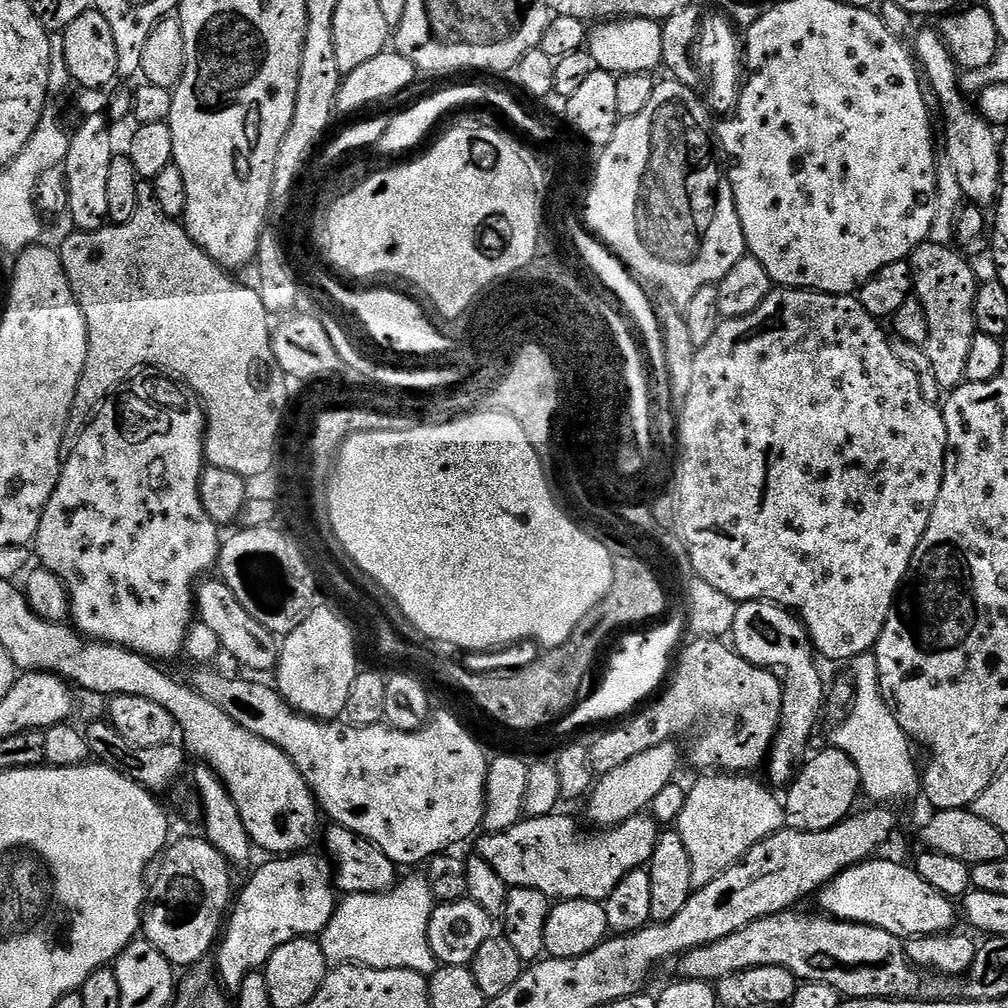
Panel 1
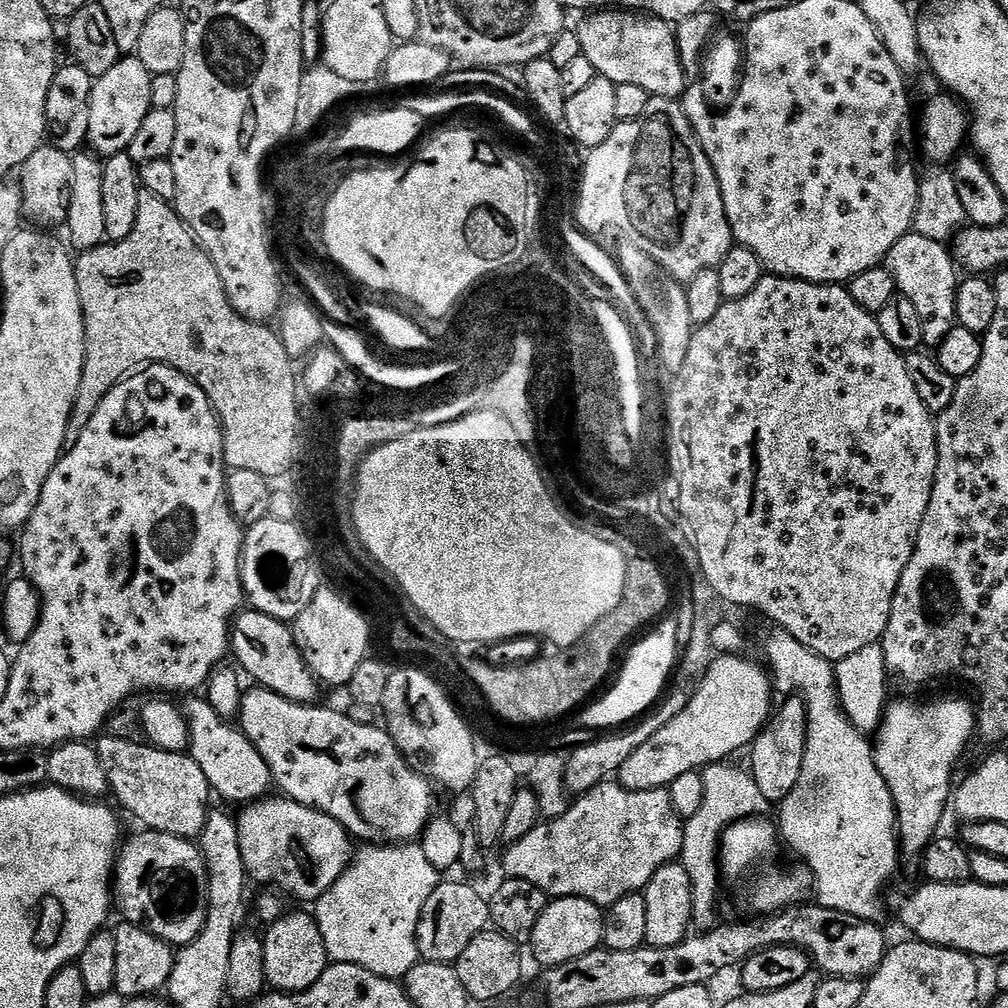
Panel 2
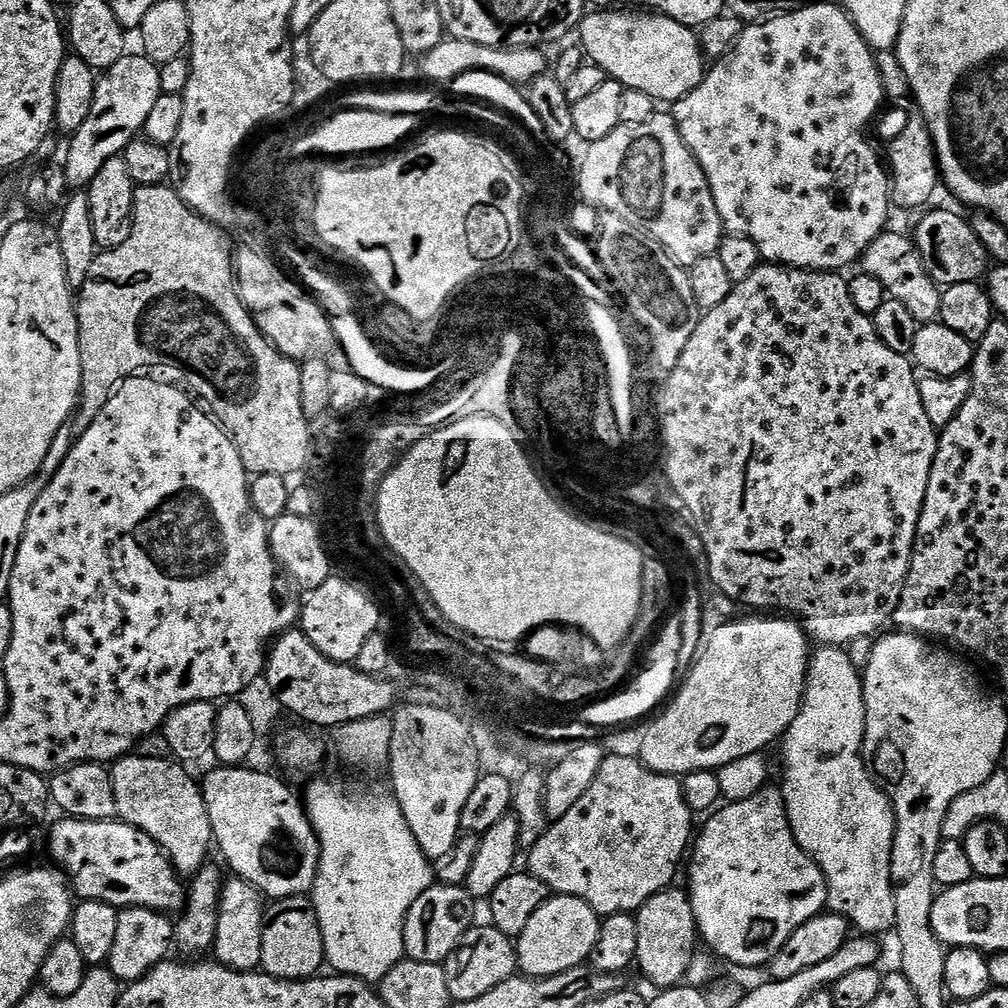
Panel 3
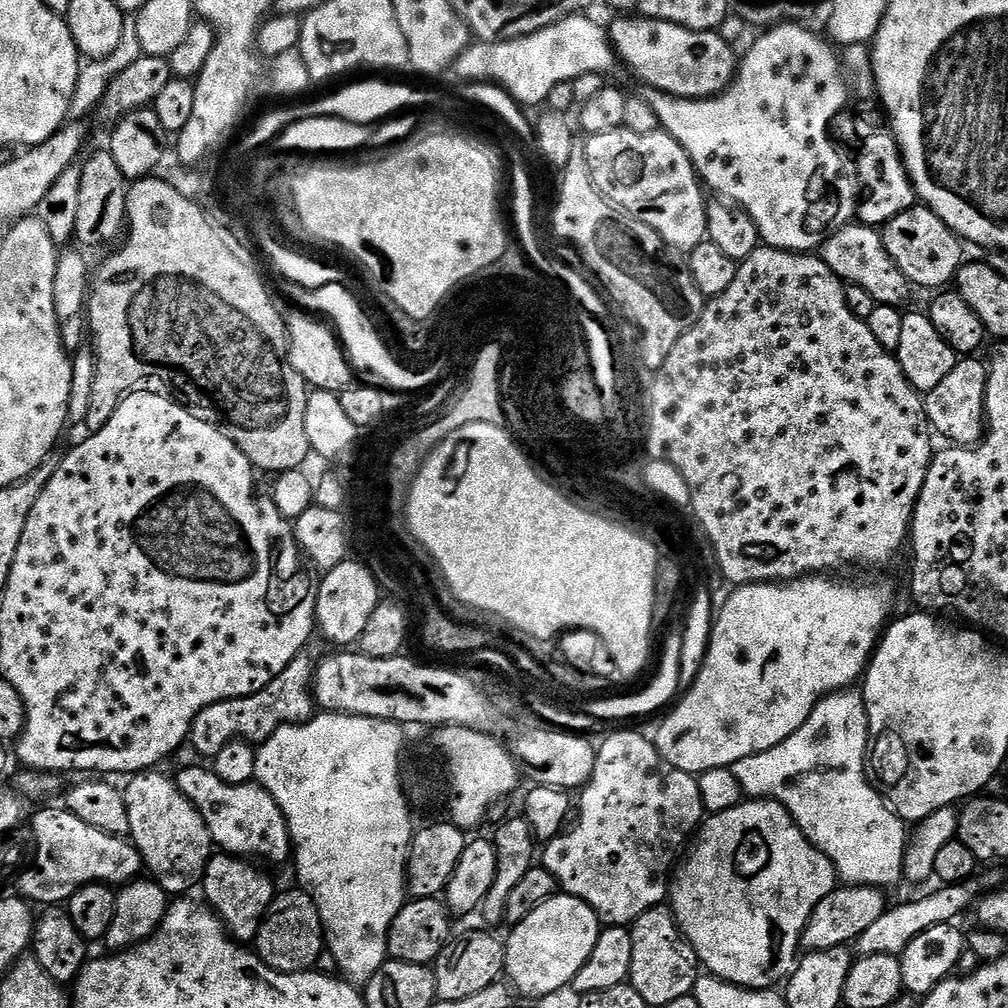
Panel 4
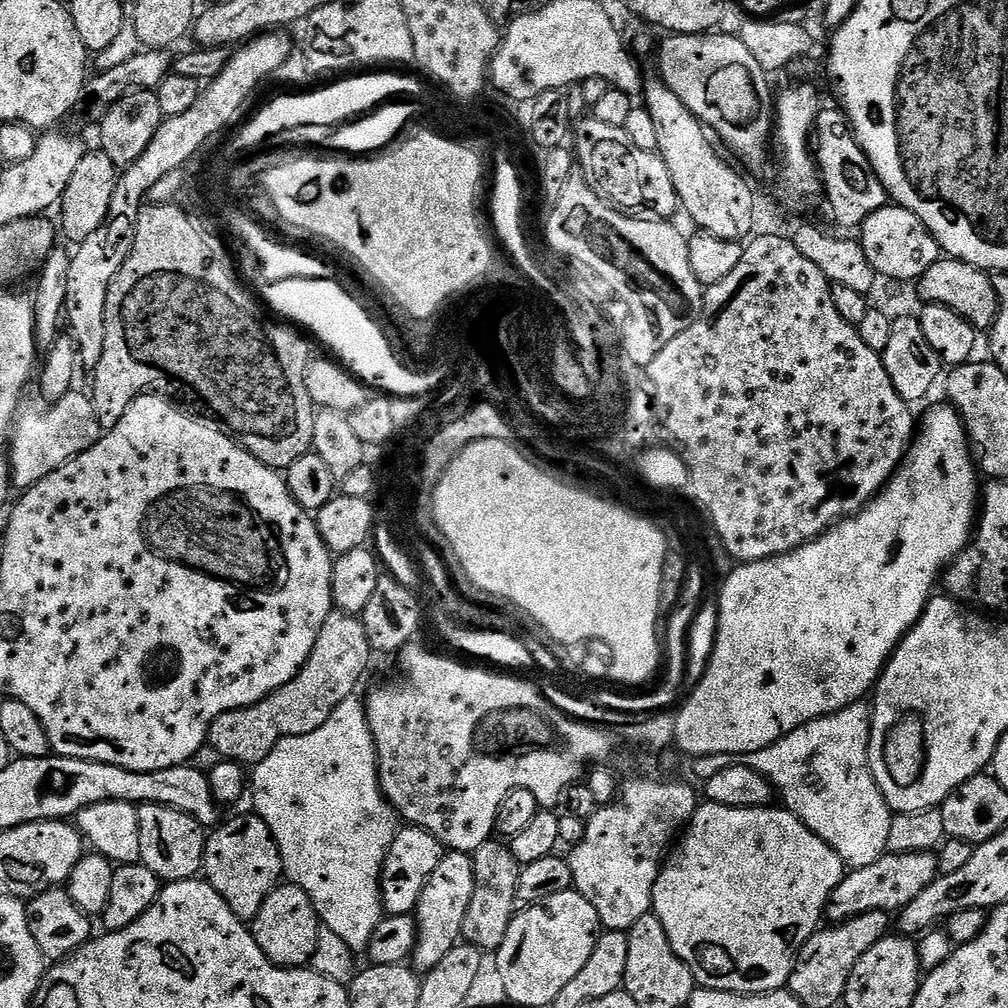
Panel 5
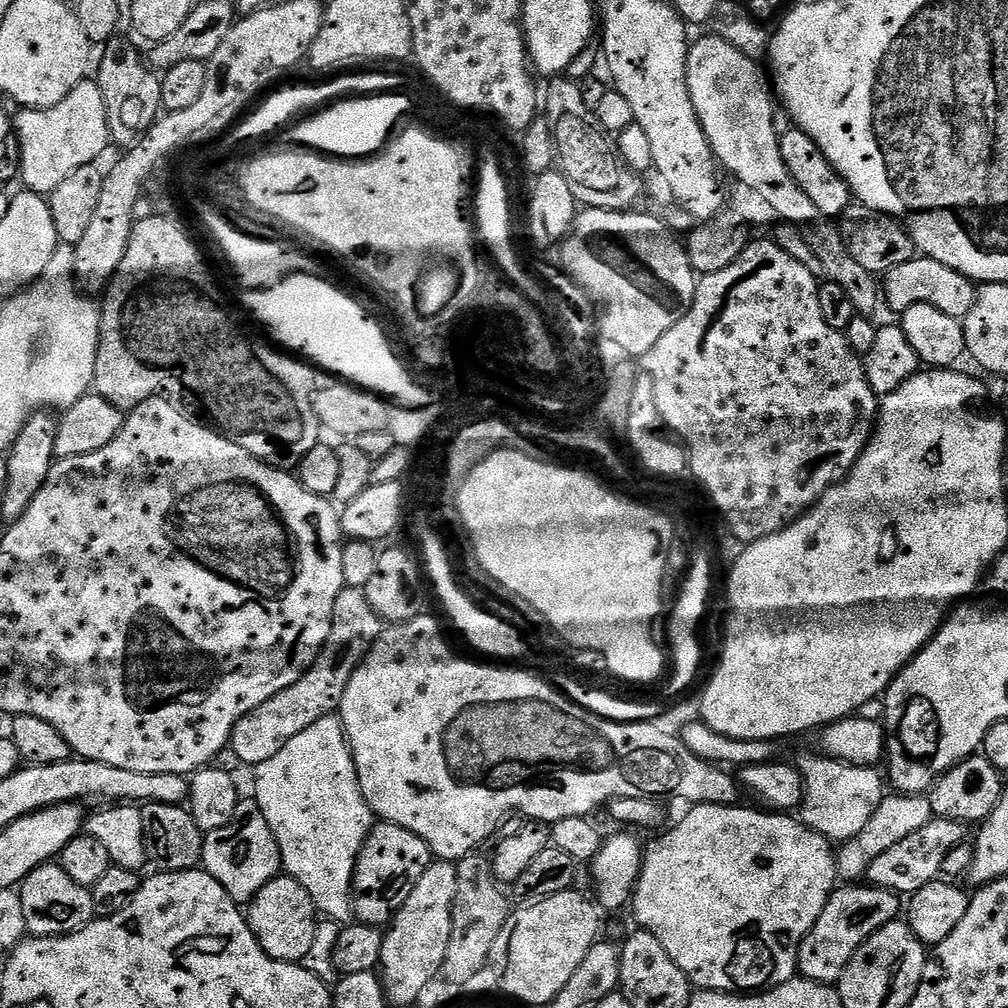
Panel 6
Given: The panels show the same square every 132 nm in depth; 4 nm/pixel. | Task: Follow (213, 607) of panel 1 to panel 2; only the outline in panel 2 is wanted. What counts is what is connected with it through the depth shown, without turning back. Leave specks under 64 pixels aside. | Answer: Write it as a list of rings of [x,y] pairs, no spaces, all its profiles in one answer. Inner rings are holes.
[[[255,610],[241,611],[230,624],[230,652],[233,657],[236,655],[237,662],[235,661],[235,663],[242,669],[243,675],[247,679],[249,676],[252,682],[255,682],[259,687],[268,688],[274,694],[278,694],[290,702],[316,704],[319,701],[322,685],[316,675],[308,669],[308,664],[302,658],[296,645],[292,628],[285,621],[275,620]]]

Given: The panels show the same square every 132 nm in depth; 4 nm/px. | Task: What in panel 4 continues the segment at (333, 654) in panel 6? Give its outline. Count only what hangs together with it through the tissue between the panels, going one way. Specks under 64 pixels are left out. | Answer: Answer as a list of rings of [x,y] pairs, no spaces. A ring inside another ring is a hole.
[[[309,646],[299,652],[294,662],[290,662],[290,666],[286,666],[286,670],[282,670],[282,674],[278,674],[278,678],[274,678],[262,690],[203,708],[192,723],[190,739],[195,749],[204,758],[211,758],[222,750],[222,746],[238,739],[259,746],[270,738],[270,734],[274,734],[274,730],[287,724],[304,724],[312,719],[318,708],[312,695],[312,677],[316,675],[316,665],[321,656],[322,652],[315,646]]]

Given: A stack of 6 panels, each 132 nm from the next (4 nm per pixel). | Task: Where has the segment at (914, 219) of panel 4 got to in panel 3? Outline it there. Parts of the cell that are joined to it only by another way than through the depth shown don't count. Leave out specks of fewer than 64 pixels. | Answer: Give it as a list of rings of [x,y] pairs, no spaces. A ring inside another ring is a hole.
[[[940,208],[937,212],[928,210],[923,213],[920,225],[914,231],[914,243],[930,278],[941,286],[958,282],[977,282],[989,271],[990,261],[986,246],[978,242],[971,223],[956,212]],[[981,275],[981,276],[980,276]]]

